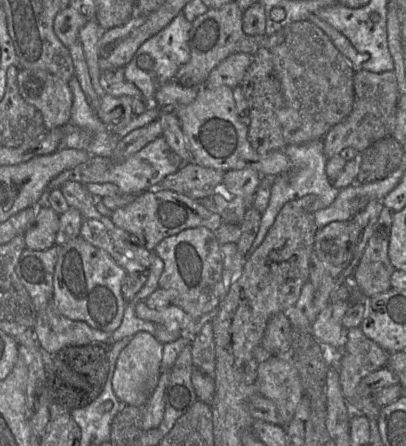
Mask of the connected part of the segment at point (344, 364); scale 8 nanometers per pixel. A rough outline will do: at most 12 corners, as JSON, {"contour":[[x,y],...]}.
{"contour":[[359,327],[345,332],[337,362],[342,393],[354,411],[377,419],[381,407],[358,392],[389,353]]}

